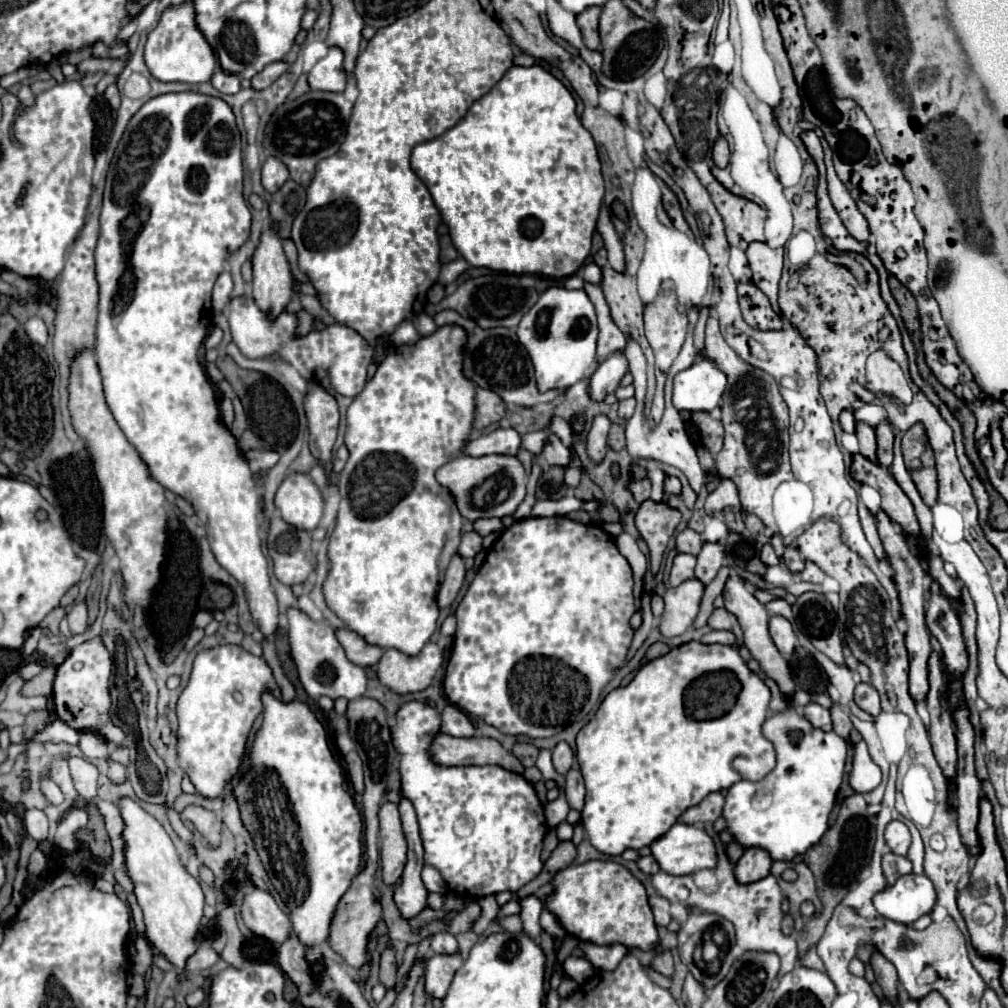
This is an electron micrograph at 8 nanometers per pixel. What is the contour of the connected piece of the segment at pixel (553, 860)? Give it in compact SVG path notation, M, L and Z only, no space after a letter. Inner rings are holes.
M560 841L560 845L552 851L550 859L544 865L554 875L556 871L560 871L566 865L570 865L574 859L576 859L576 845L572 841Z

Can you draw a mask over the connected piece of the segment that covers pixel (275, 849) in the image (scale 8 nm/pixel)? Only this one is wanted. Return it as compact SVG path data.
M264 693L262 697L264 701L264 723L260 727L260 731L256 733L256 739L254 739L254 749L252 749L252 769L246 777L240 779L238 787L234 789L234 795L238 799L238 805L240 805L240 813L242 813L242 821L246 825L246 829L250 831L250 835L254 837L254 843L256 843L256 849L258 849L258 855L274 883L274 887L278 889L278 893L282 895L284 903L288 905L290 909L290 919L292 919L292 931L294 935L300 939L300 943L304 943L306 947L306 961L310 965L310 975L314 981L320 981L320 973L324 973L324 951L322 947L328 945L328 939L330 939L330 925L332 925L332 919L336 915L336 907L338 907L338 901L342 899L342 895L348 891L352 879L358 875L358 867L360 867L360 859L362 859L362 817L360 817L360 811L354 807L354 799L350 797L350 793L342 787L344 785L344 779L342 779L342 769L340 765L334 761L332 753L330 753L330 747L328 747L328 737L326 737L326 731L324 727L320 725L320 721L316 719L316 715L310 711L310 707L302 701L294 701L294 703L282 703L278 699L274 699L270 693Z

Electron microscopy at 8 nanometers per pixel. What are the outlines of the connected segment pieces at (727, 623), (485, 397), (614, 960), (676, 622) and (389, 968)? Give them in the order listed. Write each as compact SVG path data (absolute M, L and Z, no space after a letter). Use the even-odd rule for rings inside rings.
M726 607L714 609L714 613L712 613L710 619L708 619L708 625L710 625L712 629L728 629L728 631L732 631L732 633L736 635L738 643L742 641L742 629L740 629L740 625L738 625L738 619L736 619Z
M476 389L476 429L484 429L492 423L498 423L506 415L506 403L494 391Z
M580 943L580 949L584 951L586 961L590 961L600 971L612 971L618 967L622 957L628 953L624 945L612 945L612 947L600 947L594 943Z
M688 579L678 587L668 587L664 593L664 615L660 619L660 631L664 637L682 635L688 627L692 627L700 599L704 595L704 583L700 579Z
M386 947L380 955L380 983L386 989L396 985L396 951L394 951L394 947Z

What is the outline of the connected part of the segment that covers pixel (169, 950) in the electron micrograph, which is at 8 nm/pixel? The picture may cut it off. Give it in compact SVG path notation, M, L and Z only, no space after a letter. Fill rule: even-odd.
M120 797L118 807L124 821L124 865L130 881L134 883L136 903L144 913L146 935L174 967L184 969L186 959L194 953L194 939L204 909L204 893L198 881L180 863L174 843L158 819L146 813L130 797Z

